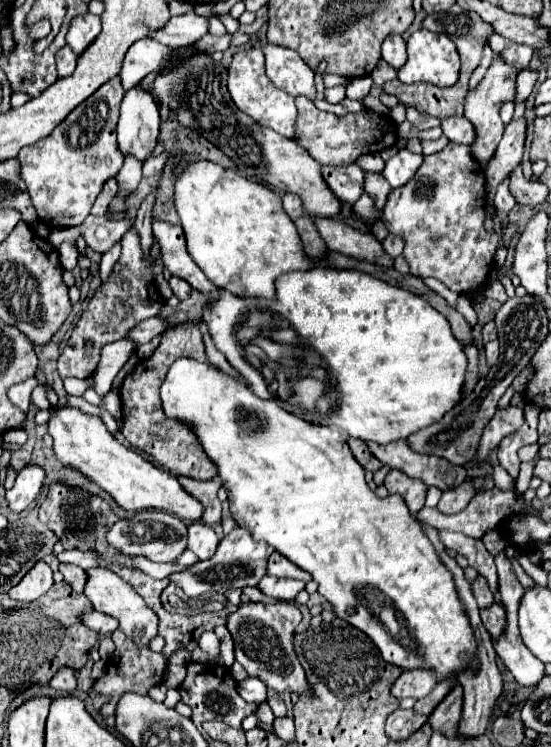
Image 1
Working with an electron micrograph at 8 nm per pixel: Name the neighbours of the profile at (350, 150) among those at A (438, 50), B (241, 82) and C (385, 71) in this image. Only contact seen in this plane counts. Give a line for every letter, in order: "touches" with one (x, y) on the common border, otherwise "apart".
A: apart
B: touches (297, 117)
C: apart

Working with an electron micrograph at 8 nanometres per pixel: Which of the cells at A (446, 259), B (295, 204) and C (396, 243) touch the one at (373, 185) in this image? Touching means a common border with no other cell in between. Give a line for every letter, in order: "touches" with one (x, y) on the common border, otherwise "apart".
A: touches (386, 199)
B: apart
C: apart

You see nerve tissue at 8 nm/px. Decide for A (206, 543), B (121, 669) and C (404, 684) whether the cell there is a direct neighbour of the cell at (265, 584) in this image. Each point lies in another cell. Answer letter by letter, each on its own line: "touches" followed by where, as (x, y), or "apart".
A: apart
B: apart
C: apart

